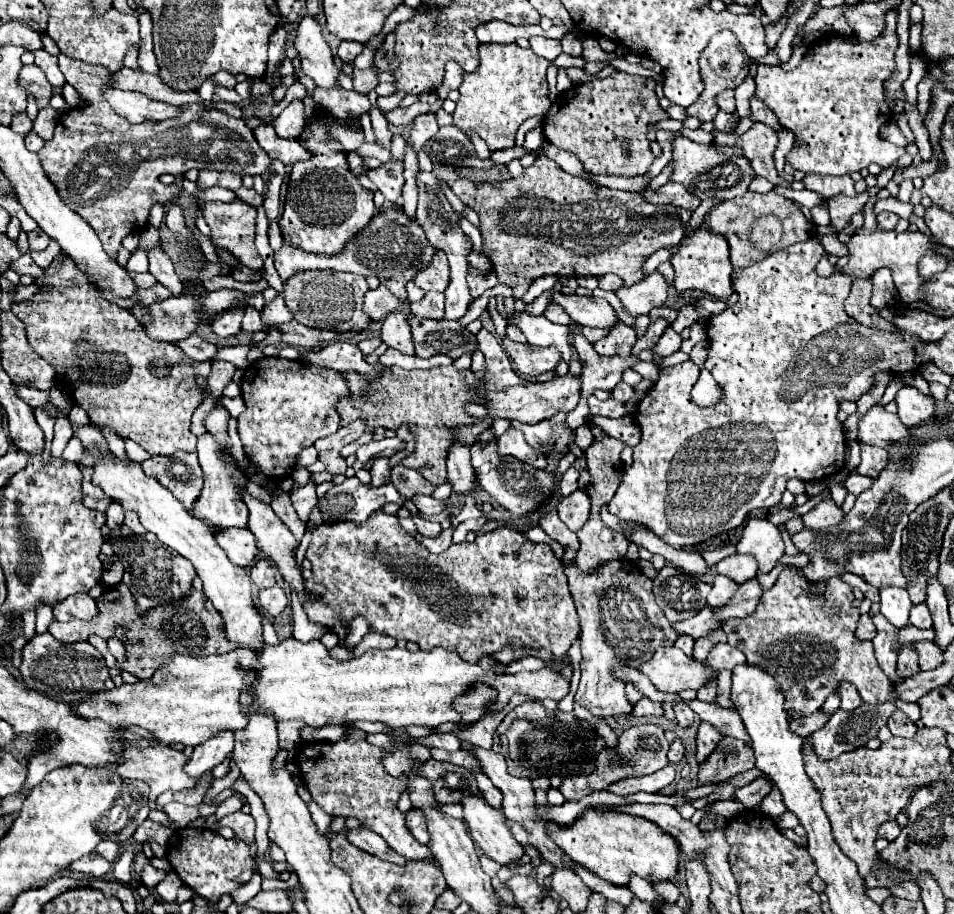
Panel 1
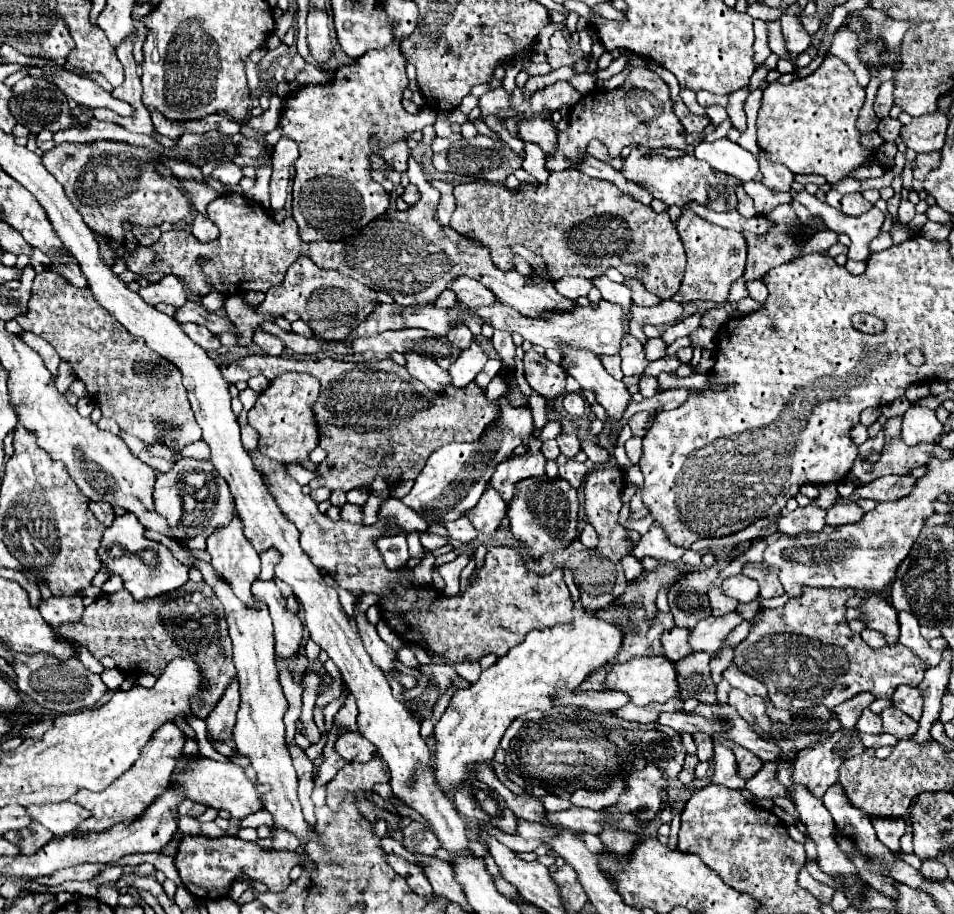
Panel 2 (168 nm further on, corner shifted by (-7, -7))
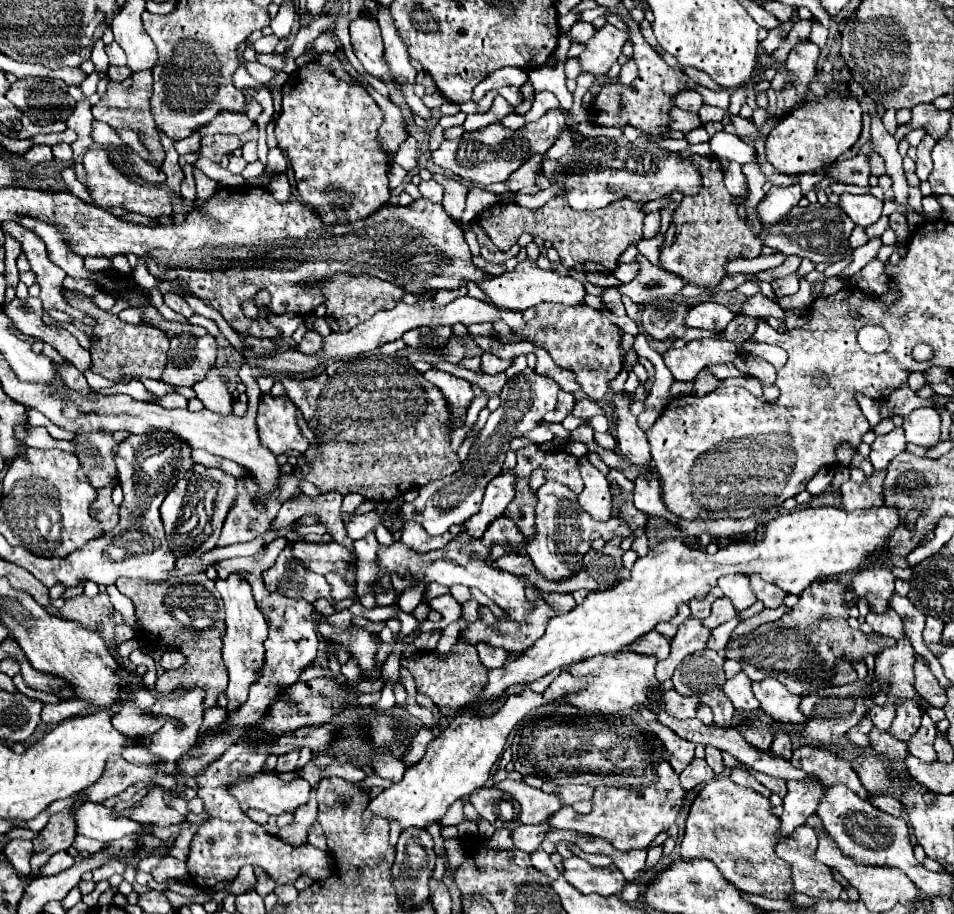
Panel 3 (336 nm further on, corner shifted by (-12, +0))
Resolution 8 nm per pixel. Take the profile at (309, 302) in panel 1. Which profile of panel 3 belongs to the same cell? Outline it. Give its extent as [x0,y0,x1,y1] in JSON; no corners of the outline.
[320,274,406,332]

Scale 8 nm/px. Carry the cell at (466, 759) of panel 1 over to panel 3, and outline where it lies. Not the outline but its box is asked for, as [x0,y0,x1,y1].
[550,762,686,850]

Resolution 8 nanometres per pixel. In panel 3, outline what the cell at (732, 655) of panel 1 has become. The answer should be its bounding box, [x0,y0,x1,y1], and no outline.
[752,678,808,724]

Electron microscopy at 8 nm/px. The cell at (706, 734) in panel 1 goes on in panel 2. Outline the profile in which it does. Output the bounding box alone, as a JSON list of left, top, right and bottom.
[711,739,745,789]

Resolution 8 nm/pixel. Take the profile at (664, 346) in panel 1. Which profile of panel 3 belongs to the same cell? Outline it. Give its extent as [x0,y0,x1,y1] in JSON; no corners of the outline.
[664,338,738,382]

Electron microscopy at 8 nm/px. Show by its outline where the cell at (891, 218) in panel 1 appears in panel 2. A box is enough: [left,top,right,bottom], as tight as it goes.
[871,231,893,251]

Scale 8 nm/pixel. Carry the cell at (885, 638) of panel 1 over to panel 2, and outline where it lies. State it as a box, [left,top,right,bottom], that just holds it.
[859,595,899,645]

